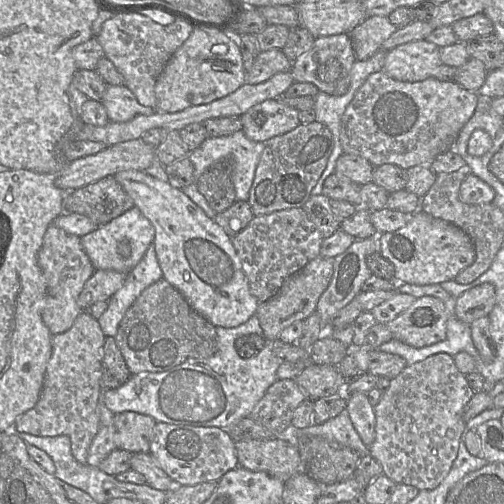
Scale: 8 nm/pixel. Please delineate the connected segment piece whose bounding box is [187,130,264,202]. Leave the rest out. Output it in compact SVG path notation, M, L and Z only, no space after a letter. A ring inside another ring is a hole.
M240 130L228 136L207 137L197 149L190 151L187 157L194 166L195 183L200 175L214 162L220 159L229 160L232 164L232 181L235 188L236 200L248 202L250 188L253 184L255 171L263 149L264 142L252 141Z

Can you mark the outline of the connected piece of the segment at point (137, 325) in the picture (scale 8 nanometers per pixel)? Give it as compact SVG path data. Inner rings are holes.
M164 278L142 291L126 311L114 337L131 374L164 372L187 359L209 358L218 351L216 327L197 313L183 295Z

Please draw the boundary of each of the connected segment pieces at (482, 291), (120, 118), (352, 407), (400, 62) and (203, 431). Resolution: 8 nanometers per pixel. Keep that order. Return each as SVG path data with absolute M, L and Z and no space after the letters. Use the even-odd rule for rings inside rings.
M490 283L465 291L456 298L456 317L469 326L476 319L488 317L495 304L495 296L495 288Z
M108 85L101 103L104 105L110 122L127 122L136 116L150 116L155 111L141 105L126 86Z
M354 392L345 398L352 424L363 443L369 447L375 440L376 417L367 393Z
M416 40L402 44L388 51L382 71L389 77L403 82L418 82L433 77L433 71L440 65L439 47L427 40Z
M157 422L149 453L176 485L192 486L218 481L225 473L239 466L235 443L223 428Z

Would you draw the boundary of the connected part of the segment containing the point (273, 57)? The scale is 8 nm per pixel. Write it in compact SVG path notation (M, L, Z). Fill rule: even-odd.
M282 49L260 51L252 68L246 74L245 83L251 85L263 83L277 73L290 71L291 64Z

